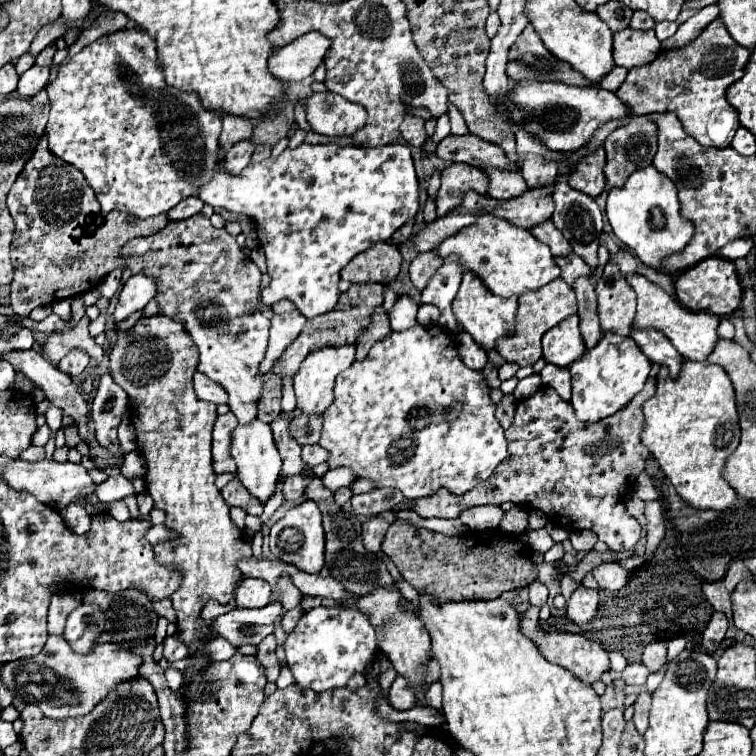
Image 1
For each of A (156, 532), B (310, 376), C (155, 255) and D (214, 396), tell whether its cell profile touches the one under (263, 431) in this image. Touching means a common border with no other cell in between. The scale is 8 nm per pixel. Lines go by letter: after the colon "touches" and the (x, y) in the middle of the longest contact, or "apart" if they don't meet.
A: apart
B: apart
C: touches (248, 422)
D: apart

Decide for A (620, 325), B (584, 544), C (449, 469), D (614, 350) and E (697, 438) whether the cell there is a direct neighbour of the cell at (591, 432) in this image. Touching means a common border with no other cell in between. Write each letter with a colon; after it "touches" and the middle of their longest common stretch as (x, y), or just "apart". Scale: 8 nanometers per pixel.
A: apart
B: touches (586, 529)
C: touches (475, 485)
D: touches (628, 402)
E: touches (644, 420)

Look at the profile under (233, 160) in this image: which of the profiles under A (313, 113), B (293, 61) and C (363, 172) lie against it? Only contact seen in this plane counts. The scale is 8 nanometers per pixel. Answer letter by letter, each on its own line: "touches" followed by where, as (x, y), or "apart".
A: apart
B: apart
C: touches (228, 170)

